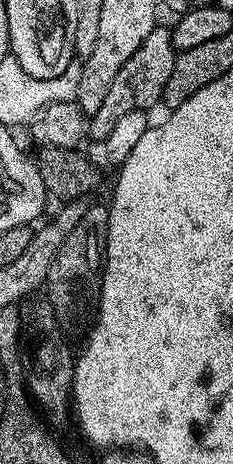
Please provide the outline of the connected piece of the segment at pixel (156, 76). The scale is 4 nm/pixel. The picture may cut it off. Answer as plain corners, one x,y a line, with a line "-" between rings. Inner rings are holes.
156,25
152,29
152,33
148,33
148,37
144,37
140,49
136,49
136,53
132,53
132,57
128,57
128,61
124,61
120,73
116,73
116,78
108,88
108,94
100,104
100,109
96,109
96,113
89,116
89,138
92,137
95,141
106,139
108,133
112,133
116,121
120,121
120,117
124,117
124,113
132,113
145,108
147,106
145,103
155,102
157,104
161,100
164,85
168,85
168,77
172,74
176,54
171,28
162,26

